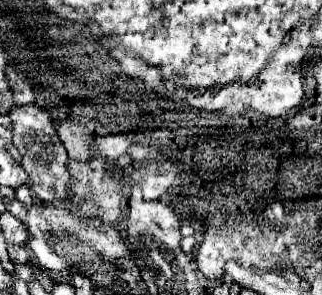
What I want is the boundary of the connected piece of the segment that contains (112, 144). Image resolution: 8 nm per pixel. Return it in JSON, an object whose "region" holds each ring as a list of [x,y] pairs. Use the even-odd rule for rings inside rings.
{"region":[[[110,134],[105,138],[97,139],[98,151],[100,155],[106,160],[117,160],[119,156],[127,155],[127,148],[129,148],[129,140],[123,134]]]}

